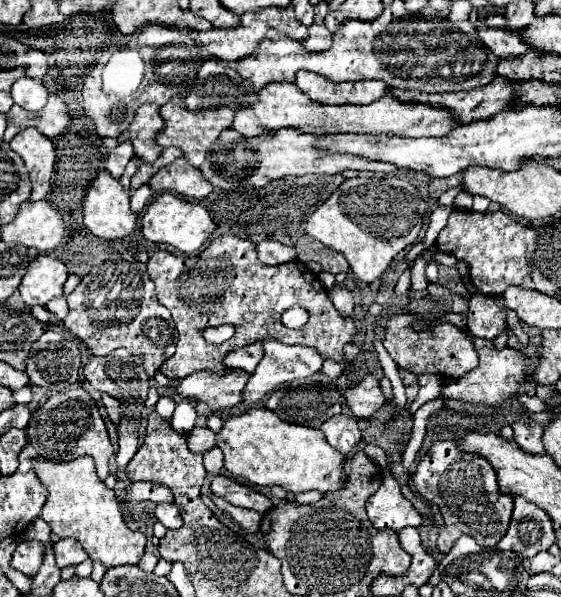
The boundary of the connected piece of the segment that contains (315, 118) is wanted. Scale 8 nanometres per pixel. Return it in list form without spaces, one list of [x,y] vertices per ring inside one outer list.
[[[268,83],[258,91],[258,101],[236,111],[232,129],[252,139],[260,133],[278,131],[282,127],[298,129],[300,133],[316,133],[316,135],[334,135],[334,133],[386,133],[396,137],[426,137],[426,135],[444,135],[458,127],[444,109],[432,109],[426,105],[400,105],[400,101],[392,101],[392,97],[384,95],[370,105],[322,105],[308,101],[300,89],[292,83]]]

